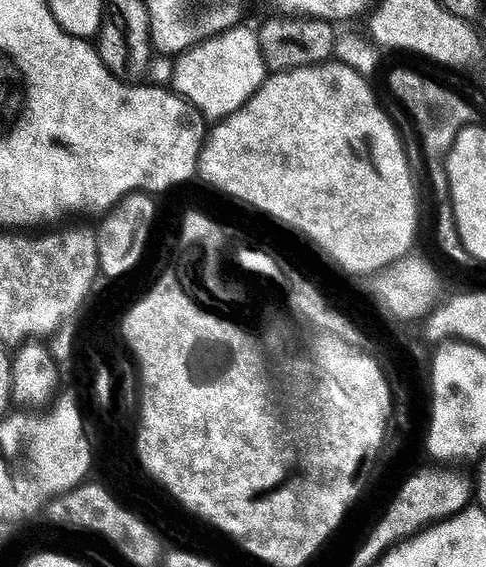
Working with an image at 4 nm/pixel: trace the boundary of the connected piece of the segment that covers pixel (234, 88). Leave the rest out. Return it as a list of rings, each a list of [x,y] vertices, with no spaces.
[[[244,25],[206,38],[180,56],[176,63],[172,86],[178,95],[188,99],[209,121],[220,121],[236,113],[263,86],[267,78],[257,31],[248,31]]]

